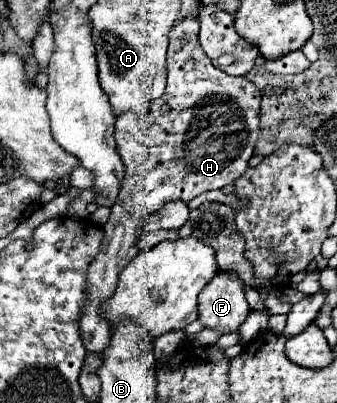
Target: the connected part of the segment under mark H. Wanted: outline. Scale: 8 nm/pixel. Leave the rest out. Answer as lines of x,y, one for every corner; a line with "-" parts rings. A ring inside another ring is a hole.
187,18
177,26
173,26
169,34
169,54
167,54
169,74
167,74
165,94
157,102
153,102
153,110
147,116
123,114
115,122
115,140
117,140
117,150
125,164
125,178
121,184
121,194
117,196
117,202
111,208
111,216
103,226
105,238
101,250
87,268
87,302
81,308
79,328
81,328
83,346
91,354
101,354
109,346
111,326
103,318
101,306
109,298
109,294
115,292
119,272
127,266
127,262
131,262
139,254
137,238
141,238
143,234
145,218
169,202
181,200
187,204
203,192
221,190
229,186
231,182
235,182
245,174
249,158
253,156
253,148
259,136
261,94
251,80
227,76
225,72
217,70
201,50
197,36
199,36
199,22
193,18

